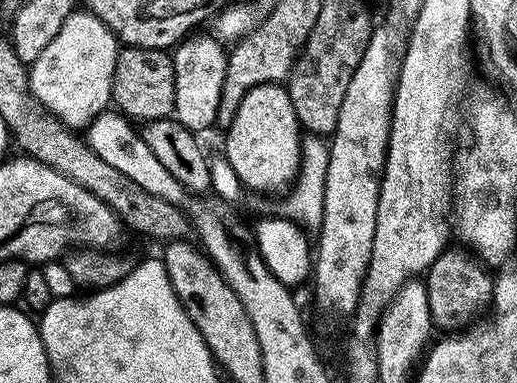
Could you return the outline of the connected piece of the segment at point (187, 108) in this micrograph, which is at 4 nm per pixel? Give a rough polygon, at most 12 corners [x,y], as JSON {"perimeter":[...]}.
{"perimeter":[[217,35],[173,49],[176,119],[213,128],[228,92],[228,52]]}

